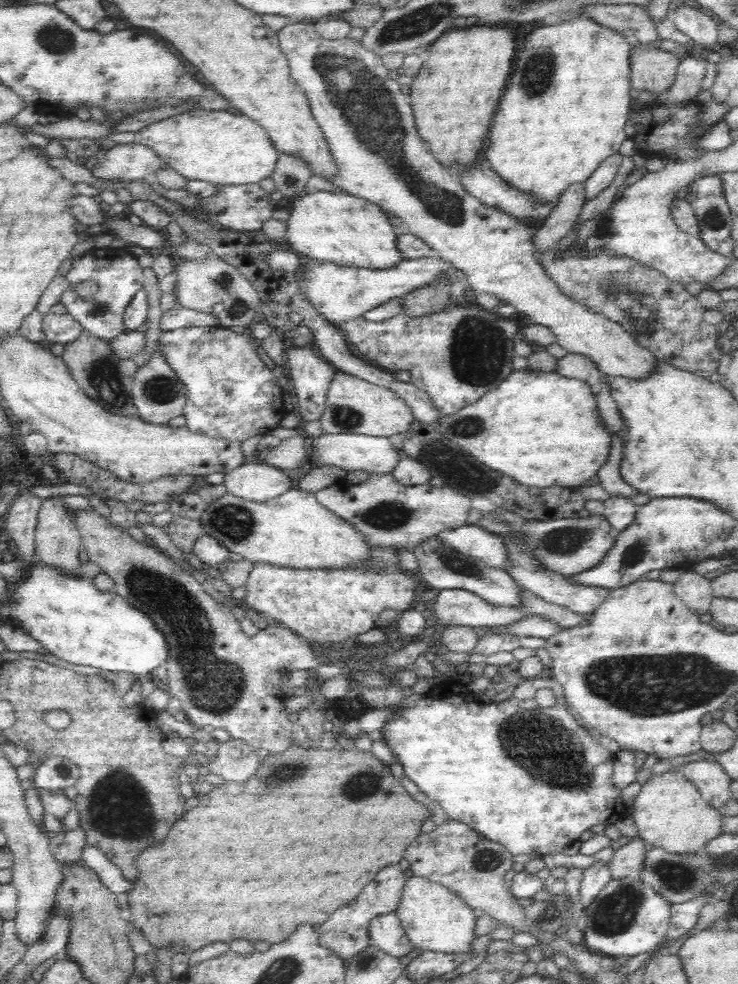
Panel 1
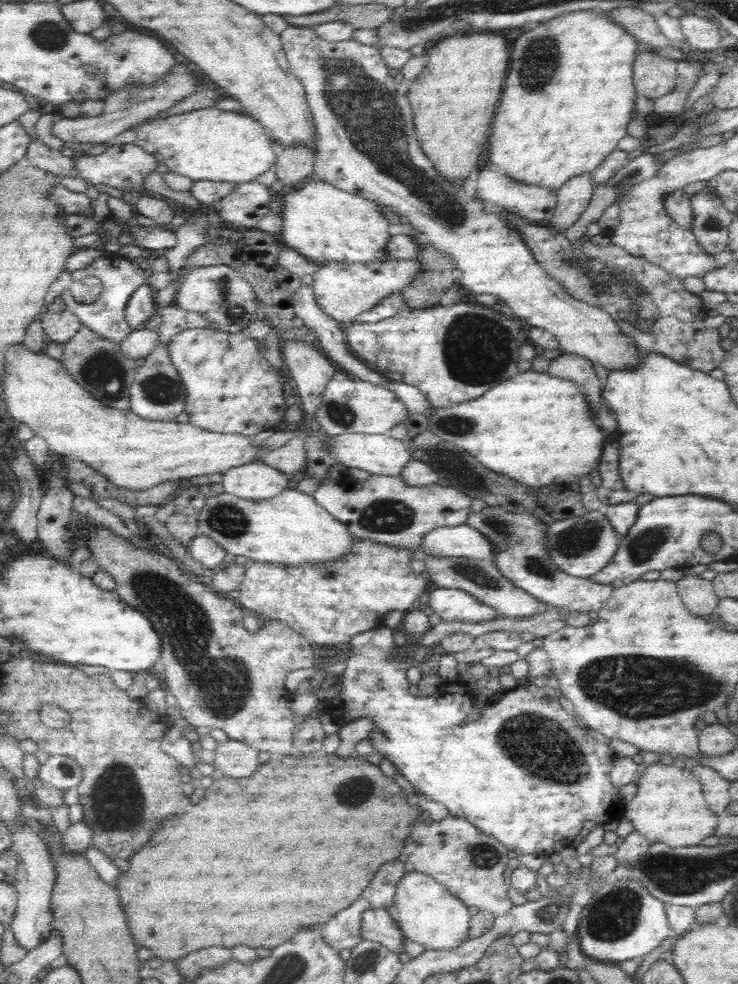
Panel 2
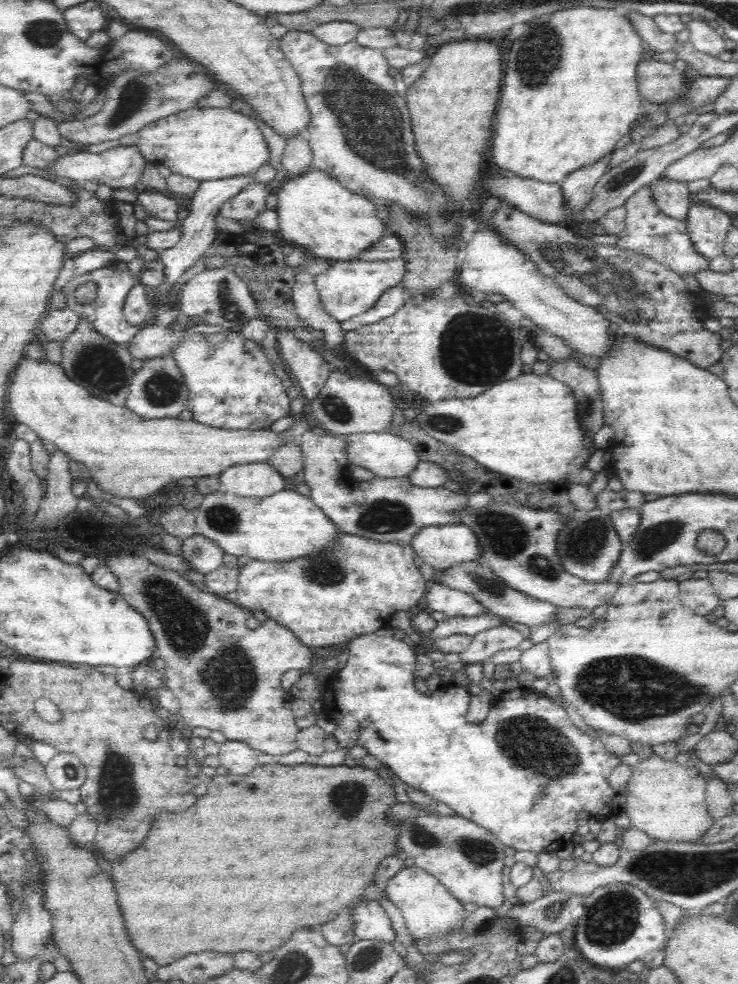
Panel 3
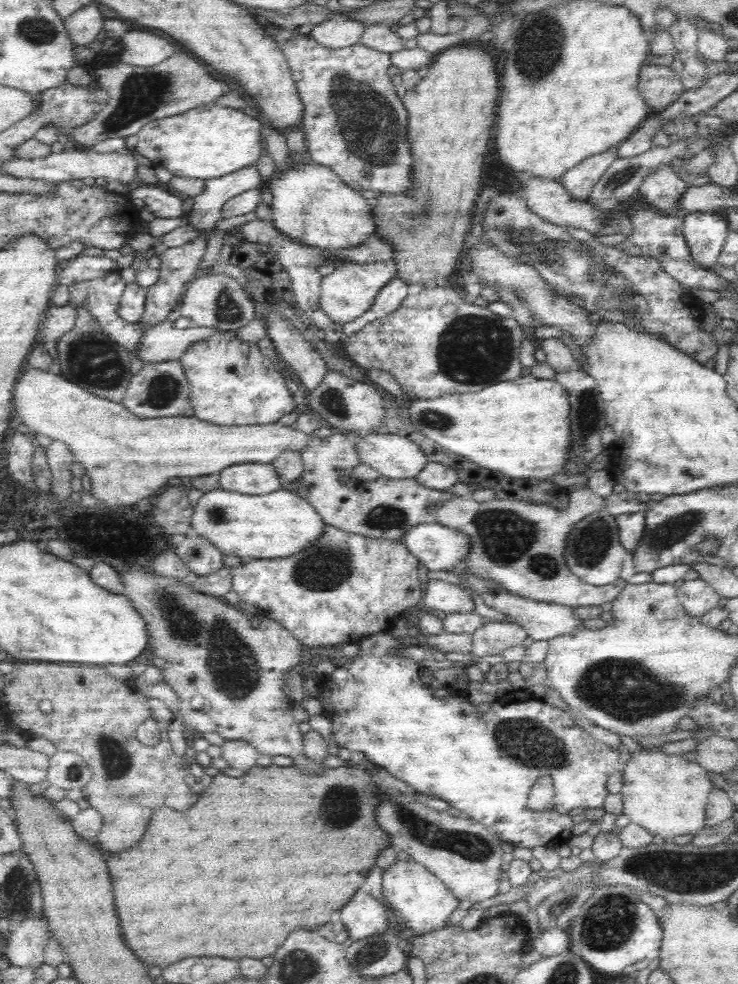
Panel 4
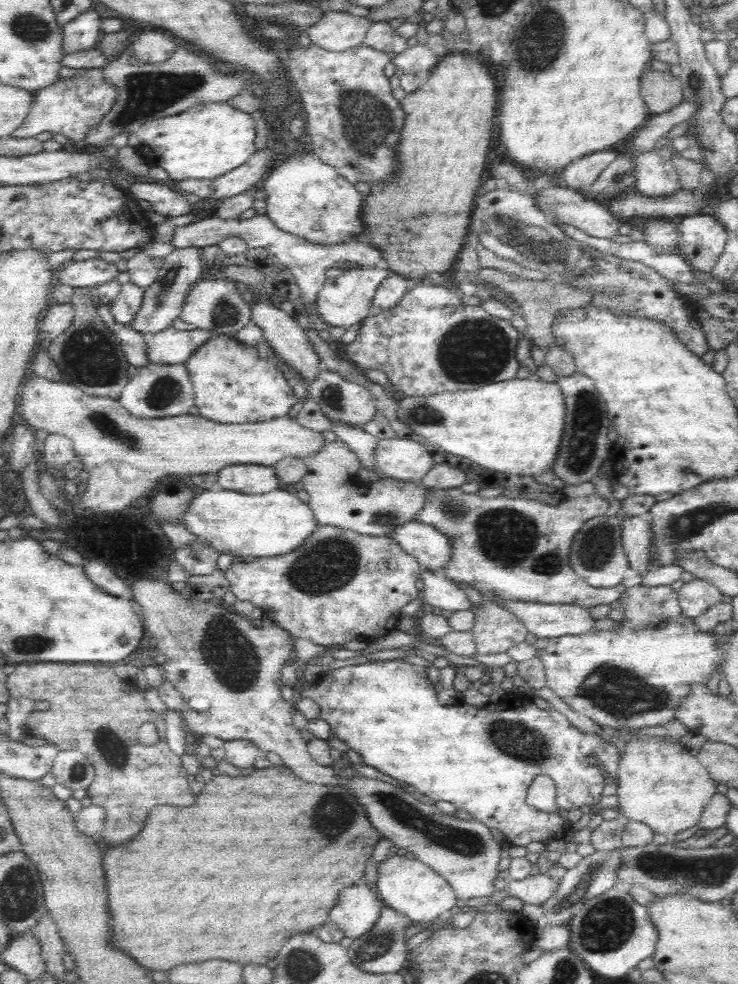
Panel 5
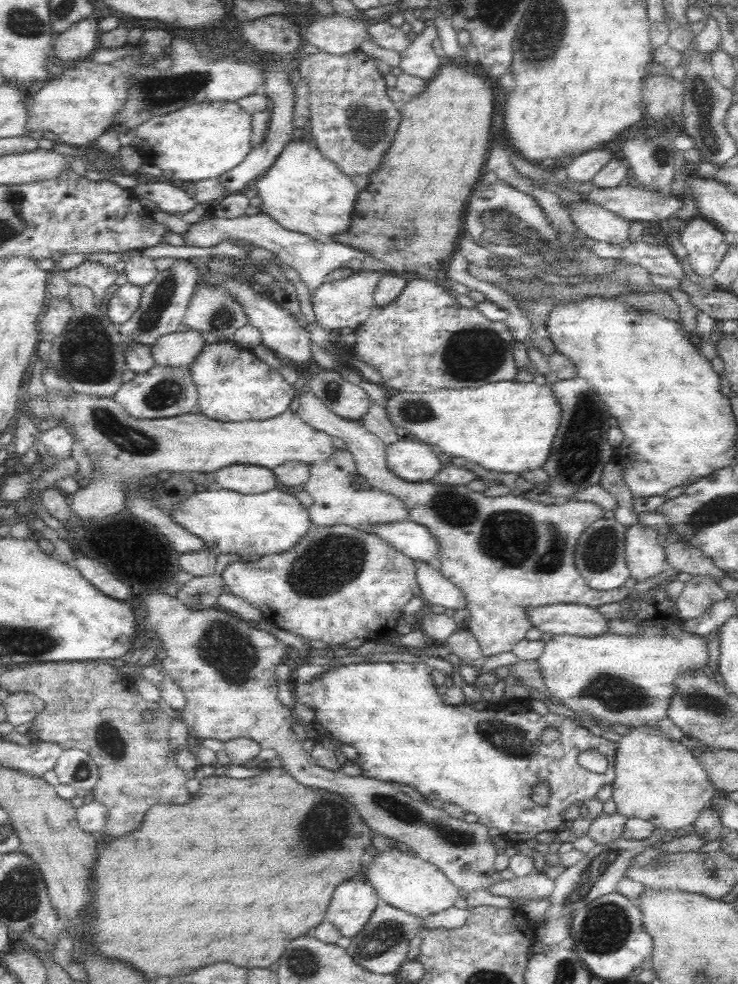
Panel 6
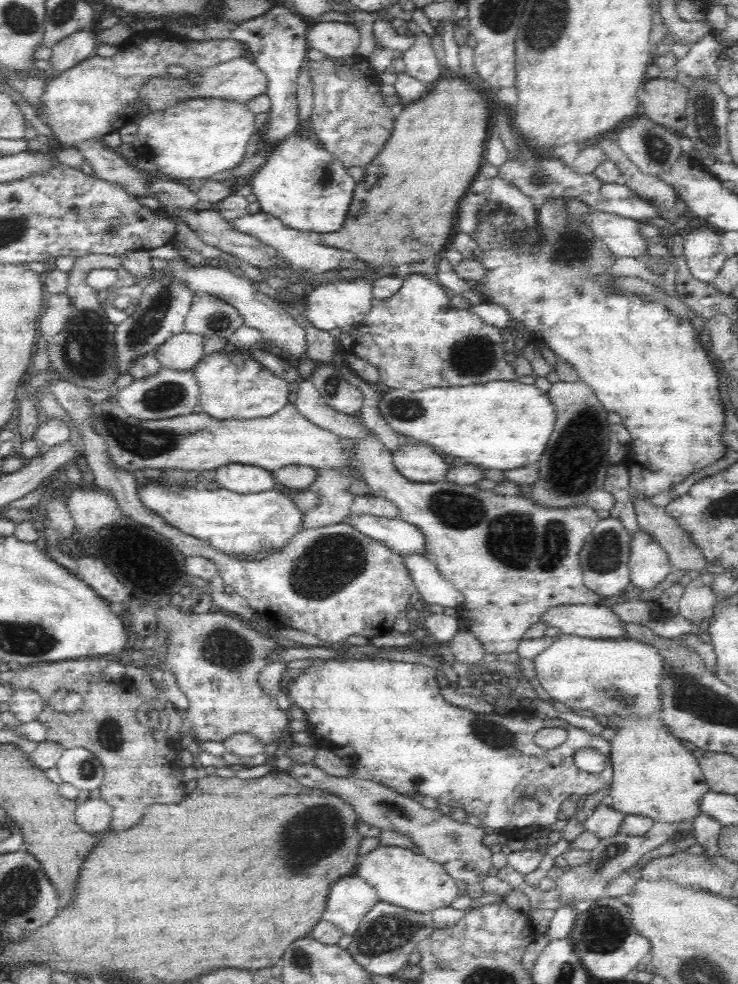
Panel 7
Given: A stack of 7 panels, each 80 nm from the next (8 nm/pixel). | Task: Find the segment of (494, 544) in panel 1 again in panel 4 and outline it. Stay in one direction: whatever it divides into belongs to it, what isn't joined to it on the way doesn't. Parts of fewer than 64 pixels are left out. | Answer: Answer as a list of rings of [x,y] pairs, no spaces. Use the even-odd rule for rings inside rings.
[[[419,524],[403,536],[406,548],[428,570],[451,571],[460,564],[471,551],[468,534],[459,528],[442,524]]]

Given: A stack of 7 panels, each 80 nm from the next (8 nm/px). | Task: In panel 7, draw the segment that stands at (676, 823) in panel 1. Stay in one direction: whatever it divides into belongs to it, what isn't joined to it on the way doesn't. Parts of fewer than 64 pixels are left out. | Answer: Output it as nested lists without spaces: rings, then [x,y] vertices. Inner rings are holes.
[[[659,716],[624,717],[624,720],[615,722],[620,728],[612,744],[613,780],[610,796],[613,800],[613,809],[624,816],[636,815],[648,817],[652,822],[676,824],[690,823],[701,813],[702,798],[711,792],[697,759],[692,752],[686,750],[680,739],[667,734],[665,723]]]

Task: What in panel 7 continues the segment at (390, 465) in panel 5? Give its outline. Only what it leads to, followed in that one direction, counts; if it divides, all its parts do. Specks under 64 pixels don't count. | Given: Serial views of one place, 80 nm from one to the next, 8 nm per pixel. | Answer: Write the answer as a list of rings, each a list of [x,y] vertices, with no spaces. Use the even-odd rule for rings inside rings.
[[[424,443],[400,444],[392,452],[392,465],[398,473],[417,483],[444,481],[450,464],[446,458]]]

